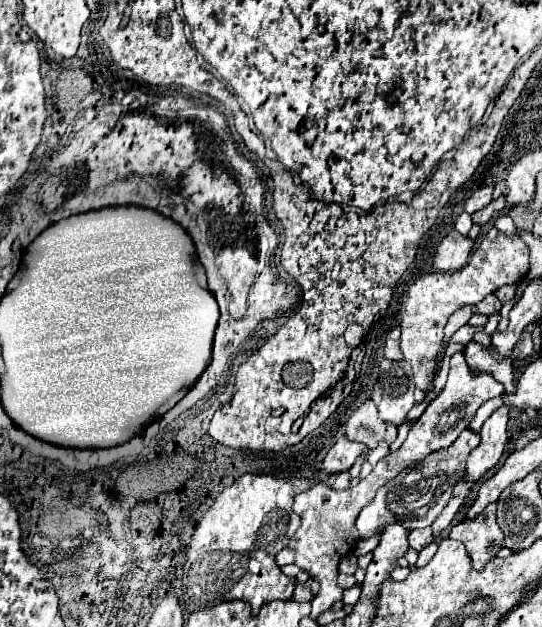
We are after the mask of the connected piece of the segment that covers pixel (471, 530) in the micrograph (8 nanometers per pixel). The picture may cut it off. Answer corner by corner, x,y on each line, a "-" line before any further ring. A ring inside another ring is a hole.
488,504
474,520
464,520
464,522
456,524
456,526
450,530
450,538
462,540
464,546
466,546
468,556
472,558
472,566
474,566
476,570
482,570
492,558
496,558
498,550
504,548
504,532
502,532
500,526
496,524
496,506
494,506
494,504

